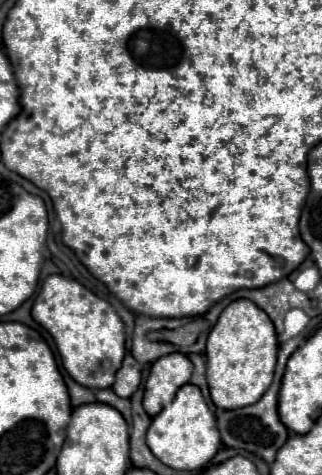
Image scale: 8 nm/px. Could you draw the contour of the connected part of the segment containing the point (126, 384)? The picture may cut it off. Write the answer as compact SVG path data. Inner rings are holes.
M125 354L125 360L115 376L113 392L121 398L131 398L131 394L139 388L139 384L141 384L141 366L137 364L137 360L133 360L131 354Z

